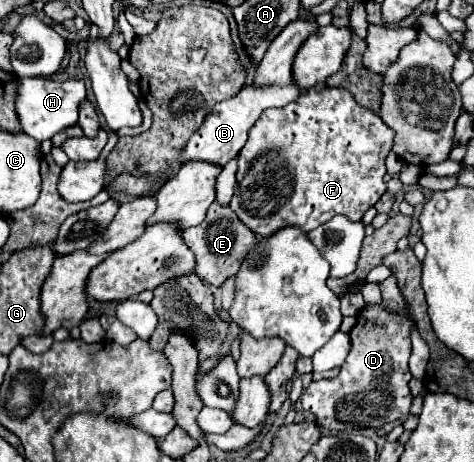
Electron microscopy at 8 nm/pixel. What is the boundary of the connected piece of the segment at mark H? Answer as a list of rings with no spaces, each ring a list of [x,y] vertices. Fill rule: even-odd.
[[[22,78],[16,98],[16,112],[24,132],[38,142],[50,140],[54,134],[78,124],[80,104],[86,100],[84,80],[52,80],[52,78]]]

